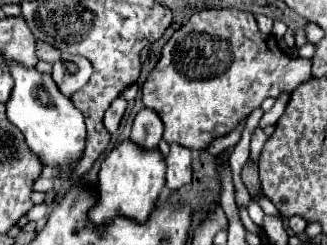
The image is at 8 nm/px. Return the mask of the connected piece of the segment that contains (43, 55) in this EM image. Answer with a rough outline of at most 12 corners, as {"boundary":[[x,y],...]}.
{"boundary":[[36,41],[38,59],[56,63],[60,51],[46,41]]}

